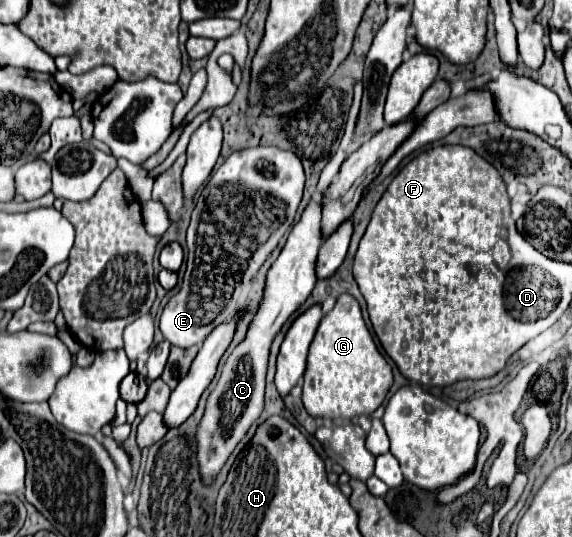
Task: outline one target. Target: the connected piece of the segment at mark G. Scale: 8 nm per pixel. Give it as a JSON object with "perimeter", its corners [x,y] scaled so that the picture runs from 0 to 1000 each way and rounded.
{"perimeter":[[[596,547],[589,555],[589,566],[579,581],[572,581],[554,611],[554,622],[544,637],[540,663],[537,663],[537,689],[530,700],[530,756],[544,775],[579,778],[579,782],[614,782],[628,771],[652,771],[663,752],[673,745],[680,723],[687,715],[687,693],[677,670],[659,652],[638,596],[631,588],[628,562],[614,547]]]}

